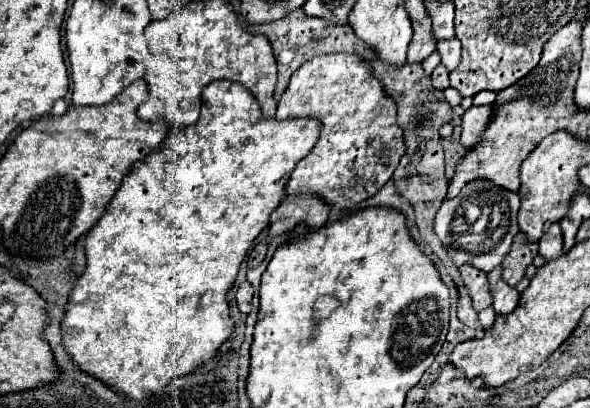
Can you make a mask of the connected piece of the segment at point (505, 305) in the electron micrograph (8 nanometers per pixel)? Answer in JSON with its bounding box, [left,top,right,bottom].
[489,266,519,314]

